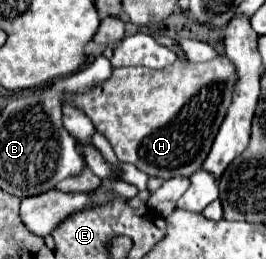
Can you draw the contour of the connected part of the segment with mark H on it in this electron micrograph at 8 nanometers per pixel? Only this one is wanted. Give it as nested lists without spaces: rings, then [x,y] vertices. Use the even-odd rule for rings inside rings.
[[[222,55],[206,63],[176,59],[174,65],[168,65],[164,69],[148,69],[148,67],[114,69],[112,77],[102,85],[94,87],[94,91],[66,97],[66,101],[72,101],[86,111],[96,131],[100,131],[110,141],[120,161],[132,161],[140,171],[148,173],[150,177],[162,177],[162,179],[172,179],[178,175],[190,177],[192,173],[198,171],[198,165],[202,165],[206,153],[212,147],[212,141],[232,103],[236,81],[238,81],[238,73],[232,61],[228,61]]]

